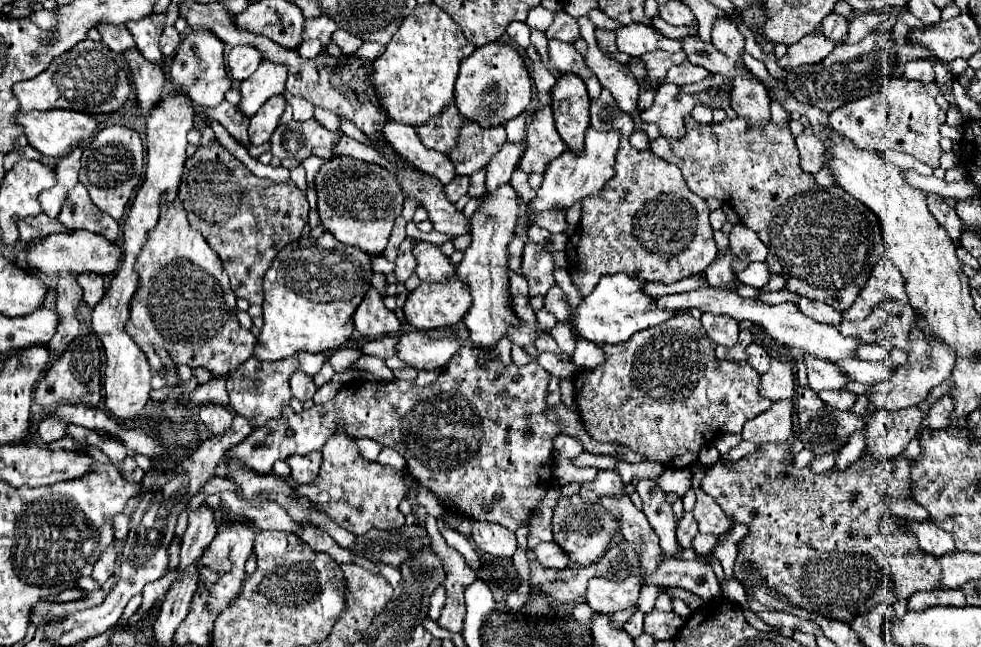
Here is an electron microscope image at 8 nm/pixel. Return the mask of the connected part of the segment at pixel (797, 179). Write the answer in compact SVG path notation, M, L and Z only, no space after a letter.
M689 115L685 117L685 127L685 139L671 141L659 137L651 143L651 151L657 157L677 165L693 193L701 195L703 199L717 197L735 209L741 223L753 229L769 247L767 265L771 273L781 273L787 277L789 291L823 301L839 311L847 311L867 283L875 265L887 257L887 247L881 235L881 225L877 223L877 215L873 215L873 211L869 211L861 201L851 197L841 187L821 187L813 175L801 171L799 151L795 147L789 125L779 127L771 121L765 123L765 127L757 127L751 119L743 117L701 125Z

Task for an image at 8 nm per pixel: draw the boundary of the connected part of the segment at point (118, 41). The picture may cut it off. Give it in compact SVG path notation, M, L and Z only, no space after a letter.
M97 27L97 31L101 33L103 43L115 53L125 53L135 47L133 35L127 31L127 27Z

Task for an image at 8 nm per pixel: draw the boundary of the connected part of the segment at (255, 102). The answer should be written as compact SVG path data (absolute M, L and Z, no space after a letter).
M263 59L259 69L241 83L239 91L243 95L239 109L247 117L259 111L259 107L273 95L281 95L287 79L287 67L283 63L271 63Z

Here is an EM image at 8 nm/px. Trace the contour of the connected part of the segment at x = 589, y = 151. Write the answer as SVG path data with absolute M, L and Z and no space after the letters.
M589 127L585 135L585 149L579 155L575 155L573 151L565 151L563 155L559 155L547 165L543 183L537 191L537 197L529 201L529 207L533 211L545 211L545 209L553 211L557 207L569 209L573 203L585 199L587 195L601 191L601 187L613 175L613 163L615 163L619 139L621 139L621 131L597 131Z

